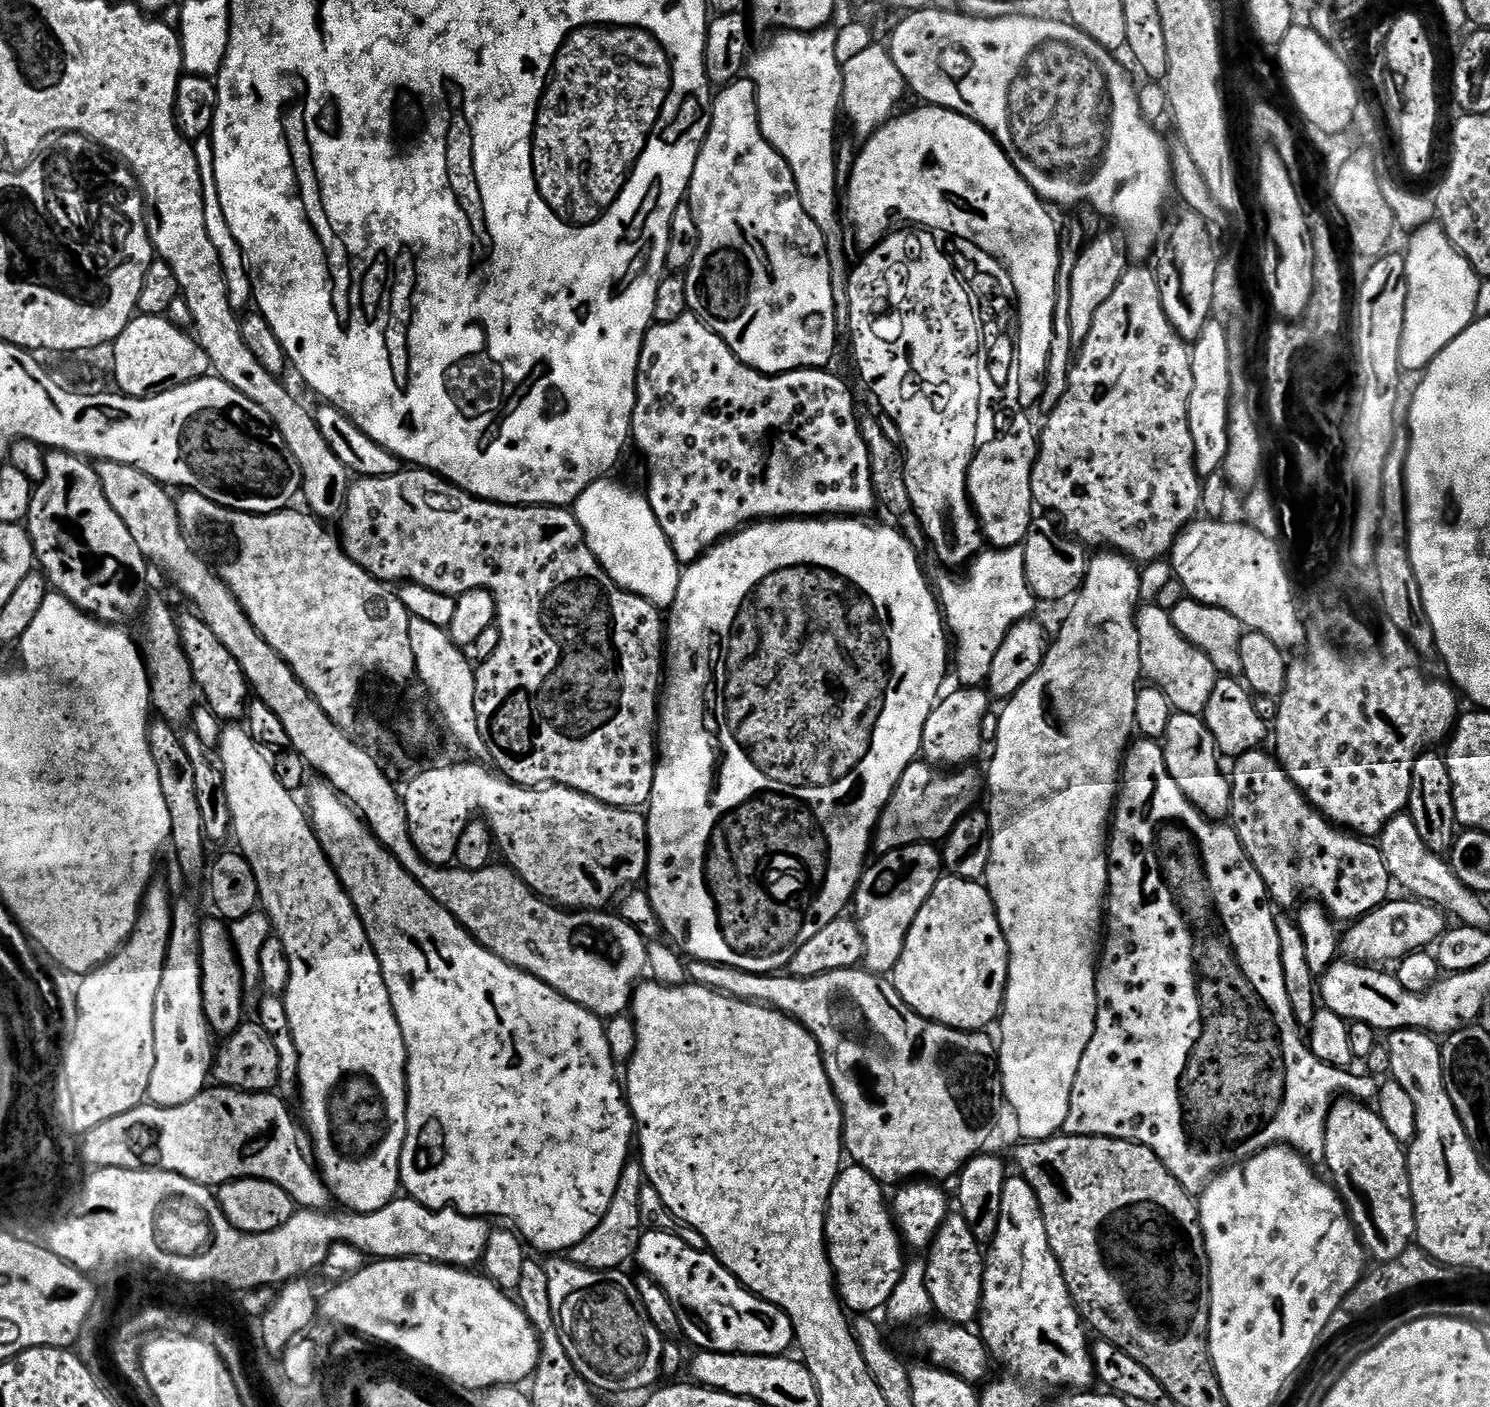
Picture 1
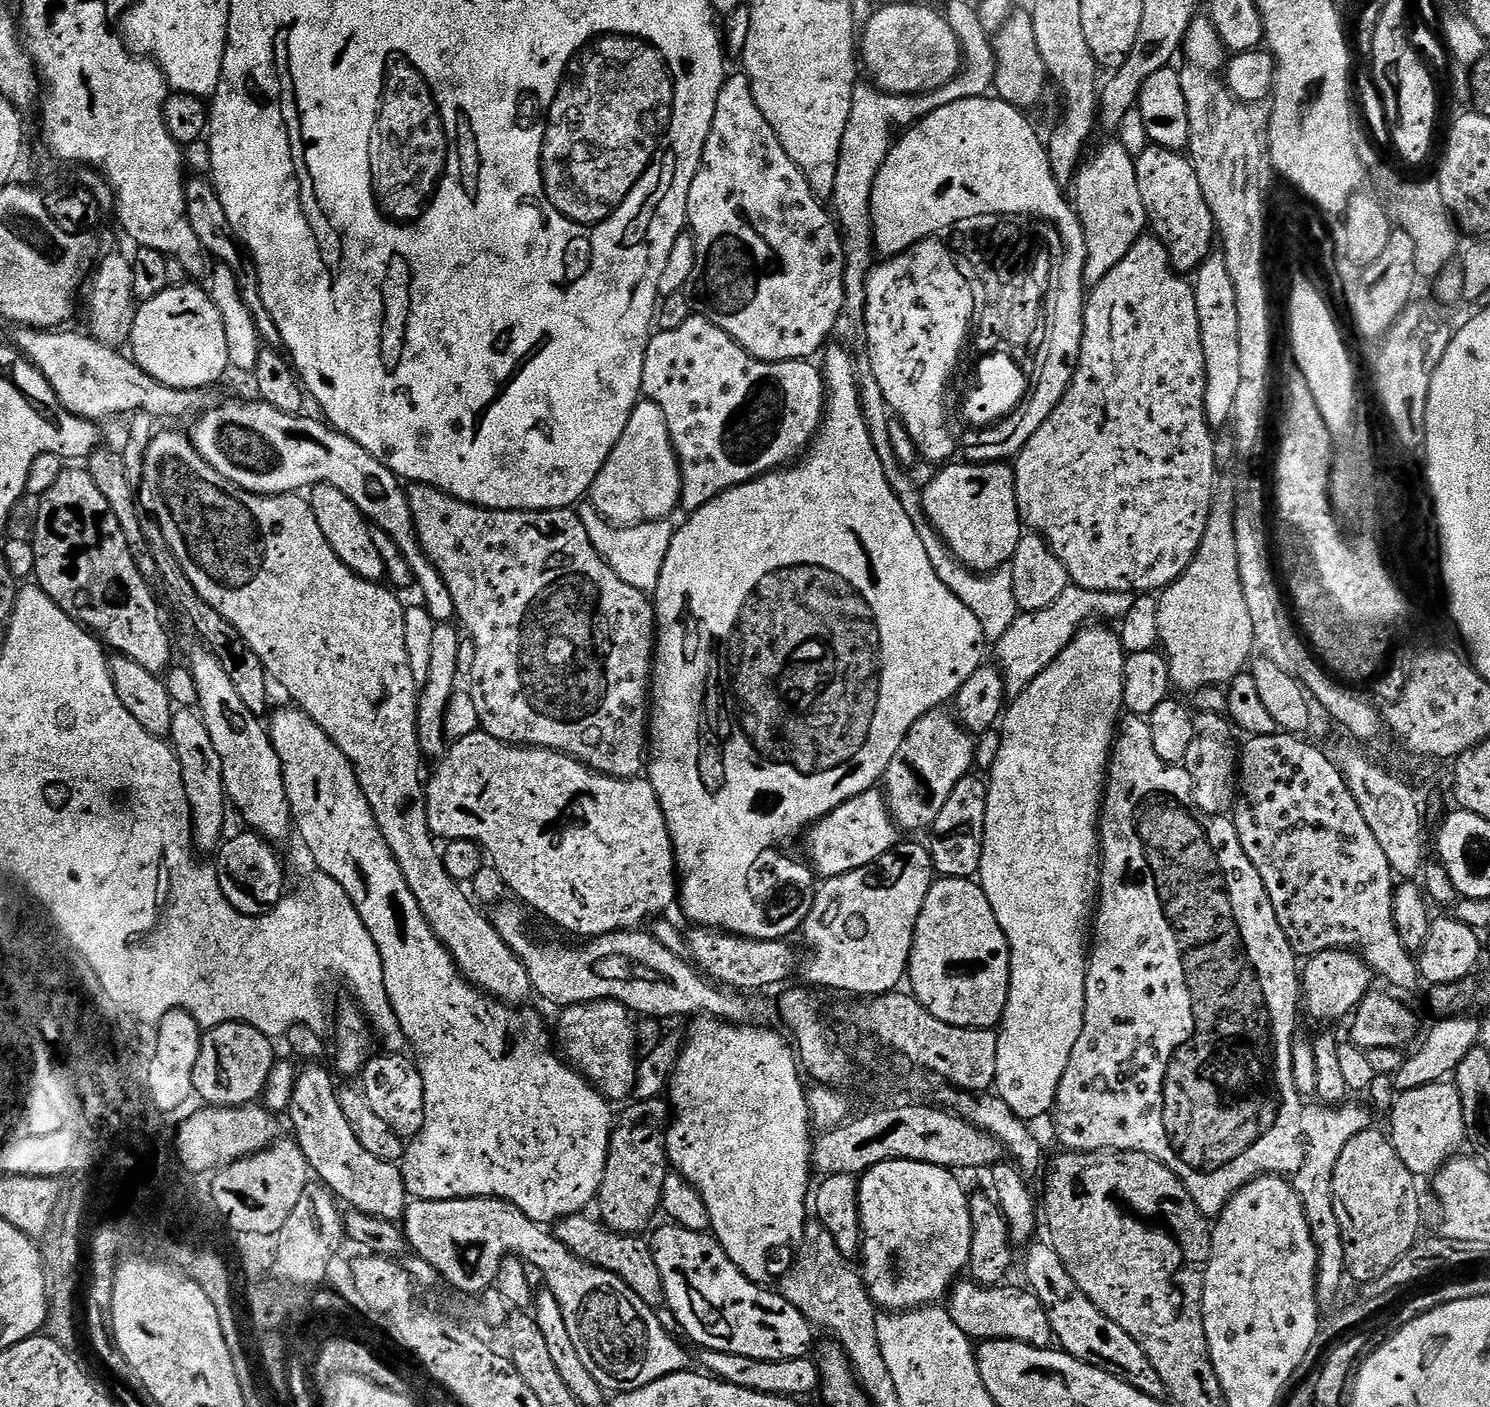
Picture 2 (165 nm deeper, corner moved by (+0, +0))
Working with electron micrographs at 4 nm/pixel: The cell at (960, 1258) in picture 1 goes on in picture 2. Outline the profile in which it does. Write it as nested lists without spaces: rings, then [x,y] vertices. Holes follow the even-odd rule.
[[[970,1278],[958,1280],[948,1296],[948,1309],[955,1325],[974,1342],[1014,1340],[1033,1348],[1049,1347],[1054,1337],[1043,1304],[1029,1289],[1010,1285],[988,1288]]]

